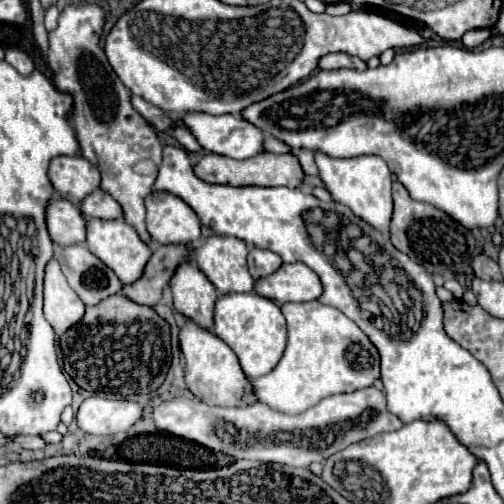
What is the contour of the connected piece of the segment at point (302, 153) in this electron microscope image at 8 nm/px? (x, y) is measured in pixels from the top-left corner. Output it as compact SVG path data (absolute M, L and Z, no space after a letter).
M300 149L298 151L298 161L300 161L300 167L306 175L318 175L318 167L314 163L314 155L310 149Z

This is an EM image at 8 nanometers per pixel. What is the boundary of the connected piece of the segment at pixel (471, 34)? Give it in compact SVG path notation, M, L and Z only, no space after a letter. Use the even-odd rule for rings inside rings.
M476 29L476 31L466 31L462 37L462 43L466 47L478 47L486 39L490 39L490 31L488 29Z

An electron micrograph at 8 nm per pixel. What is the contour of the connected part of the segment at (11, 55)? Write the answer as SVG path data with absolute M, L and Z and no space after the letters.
M6 49L4 61L12 63L12 65L14 65L14 69L18 69L22 75L32 73L32 69L34 69L32 59L30 59L30 57L28 57L24 51L20 51L20 49Z

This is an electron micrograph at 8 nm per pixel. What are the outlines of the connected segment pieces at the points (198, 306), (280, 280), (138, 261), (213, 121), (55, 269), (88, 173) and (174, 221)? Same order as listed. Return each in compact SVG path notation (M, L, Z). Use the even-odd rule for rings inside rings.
M184 261L176 267L170 279L170 289L174 297L174 307L184 317L196 321L204 329L212 329L218 291L192 261Z
M284 263L272 275L256 279L254 291L278 303L314 301L322 295L322 283L318 275L304 263Z
M88 219L86 221L86 247L90 253L94 253L100 261L104 261L122 283L132 283L140 271L144 271L144 263L148 261L150 247L146 243L140 243L140 237L128 223L122 219Z
M196 113L196 115L184 115L182 119L188 119L188 129L198 139L198 143L204 147L204 151L226 155L232 159L250 159L258 155L260 151L264 151L264 133L242 117Z
M54 257L46 263L44 273L44 315L58 337L84 315L84 303L66 283Z
M58 155L50 161L48 179L62 199L78 205L84 195L98 189L100 171L82 155Z
M152 191L144 199L146 227L154 241L194 243L200 237L200 221L190 205L166 191Z

